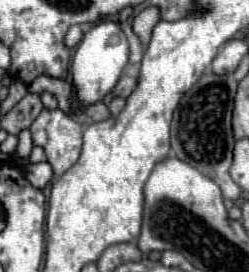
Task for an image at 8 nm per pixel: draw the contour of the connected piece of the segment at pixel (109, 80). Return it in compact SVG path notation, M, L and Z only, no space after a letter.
M101 20L89 32L85 32L83 40L73 52L73 62L71 62L73 84L75 84L81 106L91 106L91 104L101 102L115 88L127 64L127 58L129 58L129 44L117 22Z

